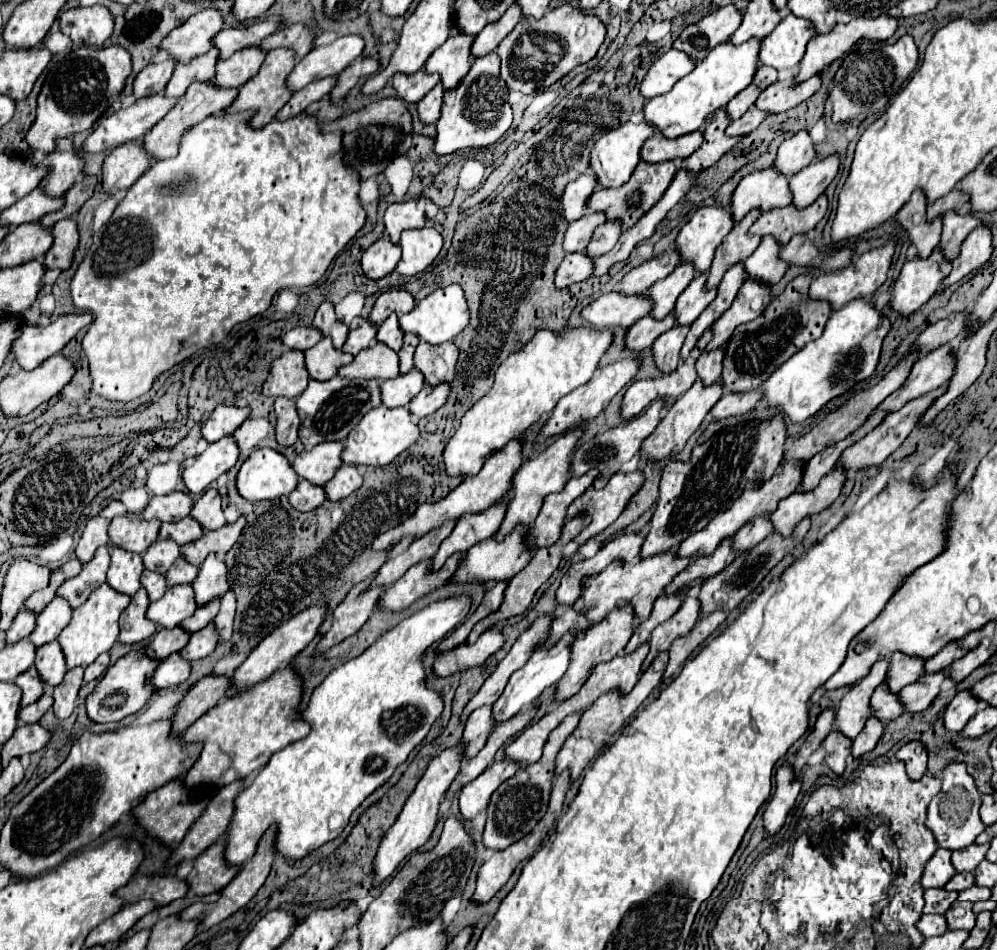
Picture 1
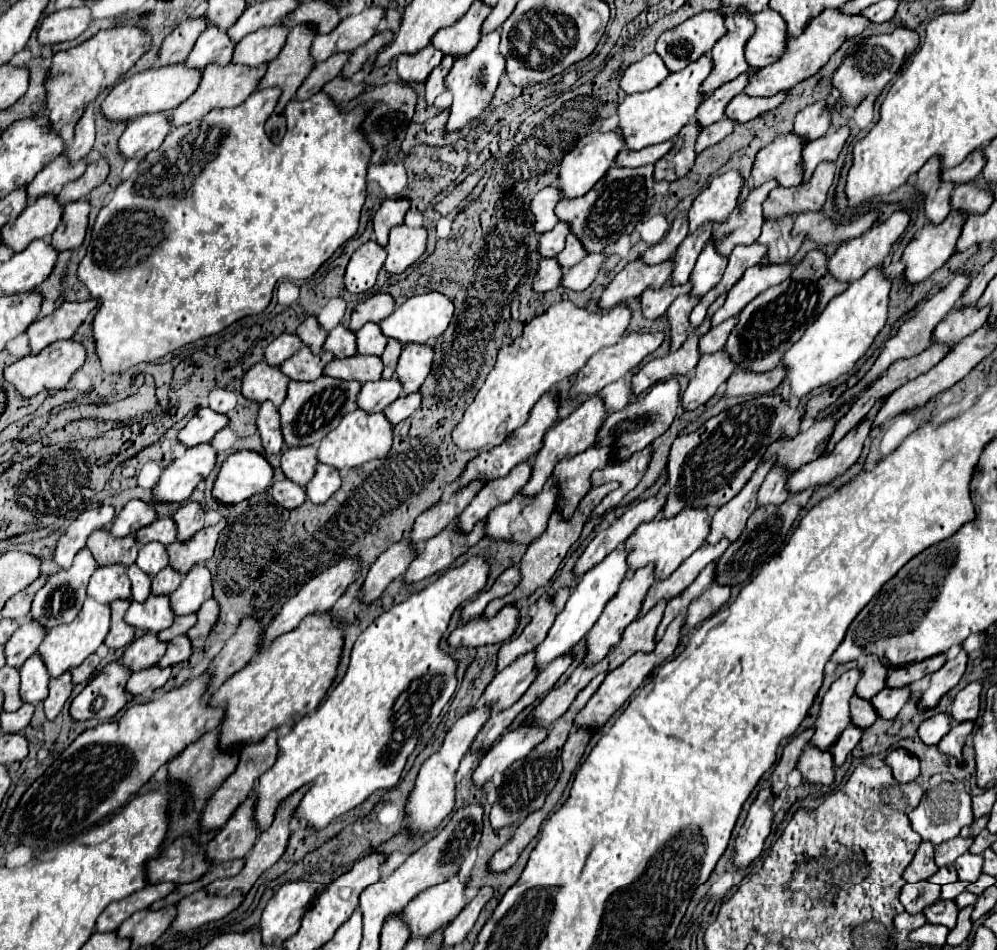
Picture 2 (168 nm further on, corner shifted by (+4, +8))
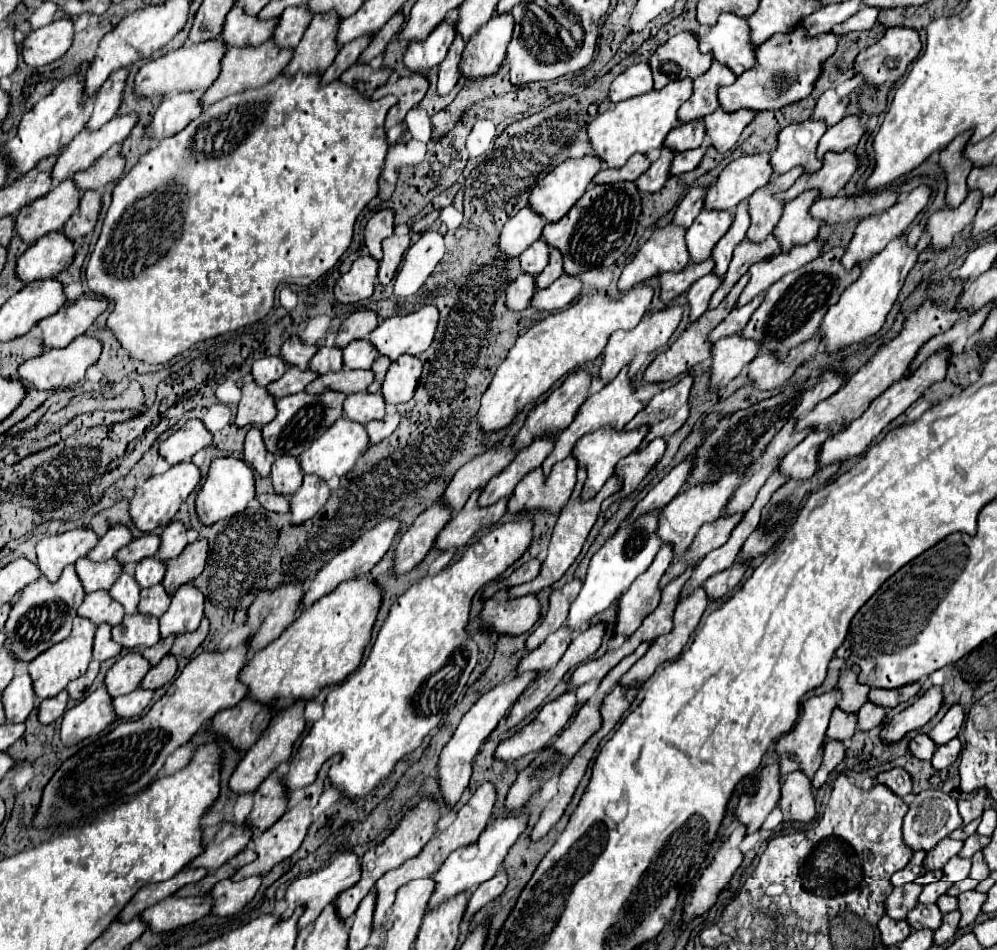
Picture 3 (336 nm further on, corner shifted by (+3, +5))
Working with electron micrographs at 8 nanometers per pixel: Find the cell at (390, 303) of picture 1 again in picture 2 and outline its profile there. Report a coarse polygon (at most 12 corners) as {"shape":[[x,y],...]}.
{"shape":[[374,295],[354,307],[348,329],[378,323],[394,311],[394,299]]}

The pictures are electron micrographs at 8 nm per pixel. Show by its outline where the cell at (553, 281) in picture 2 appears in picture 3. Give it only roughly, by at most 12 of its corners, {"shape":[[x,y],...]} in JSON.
{"shape":[[523,272],[507,288],[507,304],[525,310],[537,292],[535,276]]}

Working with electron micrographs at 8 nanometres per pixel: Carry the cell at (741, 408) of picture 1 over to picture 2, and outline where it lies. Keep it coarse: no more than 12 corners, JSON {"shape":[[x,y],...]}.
{"shape":[[784,365],[768,373],[736,369],[726,397],[772,393],[786,377]]}

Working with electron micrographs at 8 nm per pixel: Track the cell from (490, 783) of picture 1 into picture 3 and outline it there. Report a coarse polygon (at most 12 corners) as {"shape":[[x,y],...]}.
{"shape":[[573,692],[545,704],[537,718],[499,742],[495,760],[541,750],[569,722]]}

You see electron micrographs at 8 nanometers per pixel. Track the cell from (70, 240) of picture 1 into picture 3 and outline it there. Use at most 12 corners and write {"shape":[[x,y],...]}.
{"shape":[[85,192],[77,212],[63,226],[69,240],[93,232],[101,198]]}

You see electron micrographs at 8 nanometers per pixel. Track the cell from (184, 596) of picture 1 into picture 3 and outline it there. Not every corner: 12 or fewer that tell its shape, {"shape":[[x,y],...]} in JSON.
{"shape":[[127,614],[113,640],[129,650],[161,640],[159,618]]}

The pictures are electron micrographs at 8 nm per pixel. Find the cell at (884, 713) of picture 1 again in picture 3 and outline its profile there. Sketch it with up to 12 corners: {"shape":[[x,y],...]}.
{"shape":[[835,708],[827,736],[849,740],[857,732],[857,714]]}

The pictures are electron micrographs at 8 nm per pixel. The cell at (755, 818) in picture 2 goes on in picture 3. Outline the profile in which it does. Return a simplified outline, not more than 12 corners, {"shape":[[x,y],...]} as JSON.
{"shape":[[737,830],[701,874],[683,920],[705,914],[743,862]]}

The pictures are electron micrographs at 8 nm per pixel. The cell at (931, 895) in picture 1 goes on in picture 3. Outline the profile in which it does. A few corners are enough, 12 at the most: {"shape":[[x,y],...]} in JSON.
{"shape":[[915,882],[887,896],[887,916],[903,920],[919,904]]}

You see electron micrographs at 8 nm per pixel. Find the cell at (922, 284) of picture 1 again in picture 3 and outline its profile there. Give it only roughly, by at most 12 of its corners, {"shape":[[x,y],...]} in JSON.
{"shape":[[981,192],[927,220],[929,248],[943,252],[971,224]]}

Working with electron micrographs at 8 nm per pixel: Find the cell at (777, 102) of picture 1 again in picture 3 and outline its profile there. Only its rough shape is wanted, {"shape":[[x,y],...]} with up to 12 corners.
{"shape":[[755,110],[705,116],[707,134],[719,152],[731,150]]}

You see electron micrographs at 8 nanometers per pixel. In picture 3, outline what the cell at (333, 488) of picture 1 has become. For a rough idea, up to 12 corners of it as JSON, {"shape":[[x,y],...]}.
{"shape":[[307,474],[291,496],[293,522],[301,524],[329,500],[331,490]]}

